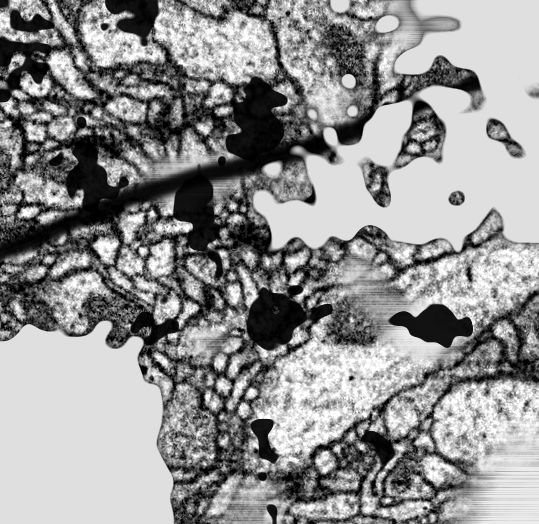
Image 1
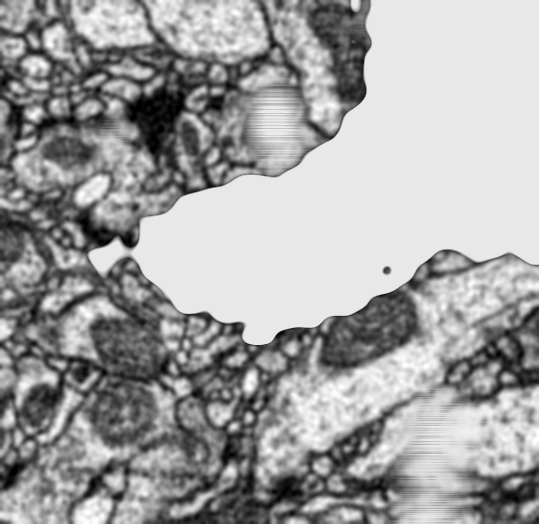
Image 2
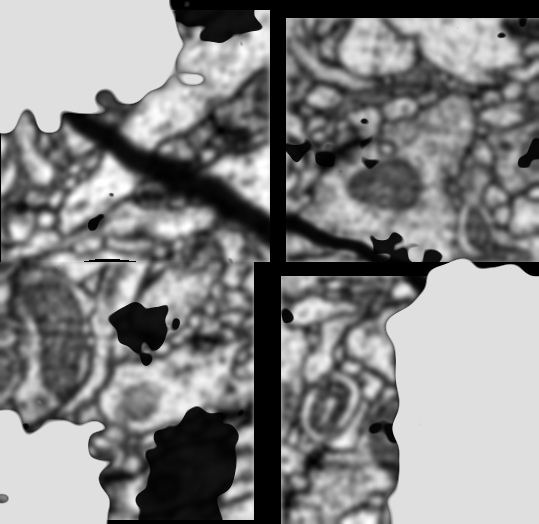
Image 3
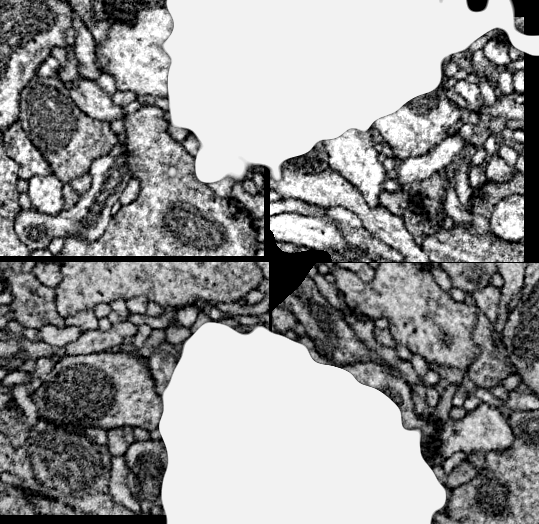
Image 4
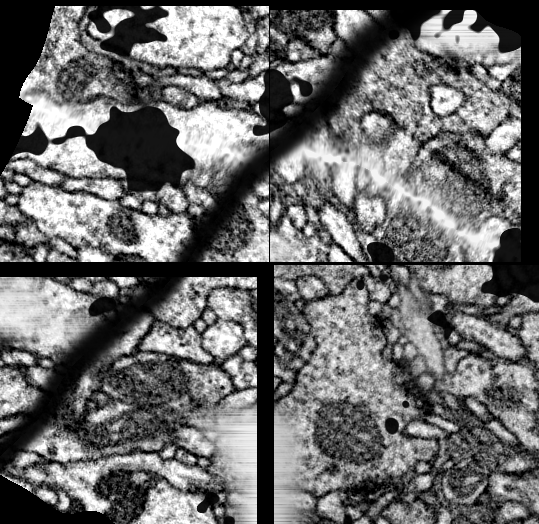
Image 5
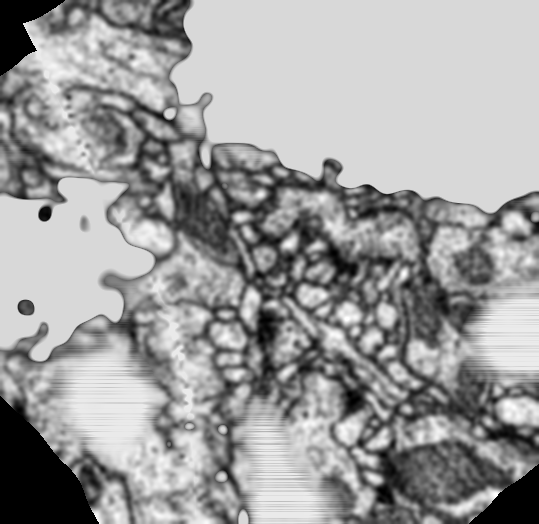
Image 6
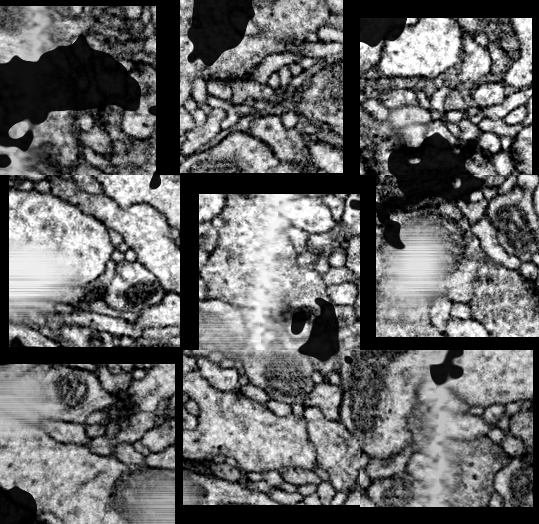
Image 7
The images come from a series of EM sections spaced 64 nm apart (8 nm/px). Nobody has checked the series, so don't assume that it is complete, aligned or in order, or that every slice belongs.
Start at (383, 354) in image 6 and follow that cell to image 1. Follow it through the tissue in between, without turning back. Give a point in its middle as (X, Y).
(106, 248)

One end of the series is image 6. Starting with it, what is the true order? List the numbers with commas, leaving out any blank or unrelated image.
6, 1, 2, 7, 4, 3, 5

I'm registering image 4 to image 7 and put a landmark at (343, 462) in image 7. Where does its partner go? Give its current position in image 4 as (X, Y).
(489, 373)

